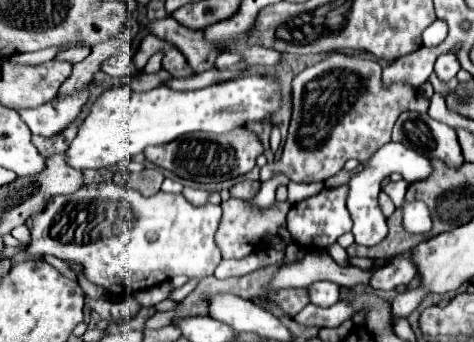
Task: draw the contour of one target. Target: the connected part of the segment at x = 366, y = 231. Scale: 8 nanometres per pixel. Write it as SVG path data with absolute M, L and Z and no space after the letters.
M390 142L386 146L382 146L374 158L370 158L366 164L364 164L364 170L360 174L356 174L348 186L350 186L350 194L348 194L348 210L350 210L350 216L352 216L352 222L354 222L354 228L352 228L352 234L354 234L354 240L356 244L360 246L376 246L380 244L386 236L388 236L388 226L386 226L386 216L382 214L380 206L378 206L378 192L380 192L380 182L384 178L388 178L392 172L398 172L404 176L406 182L418 182L418 180L424 180L432 174L432 160L406 148L404 144L396 144L396 142Z

